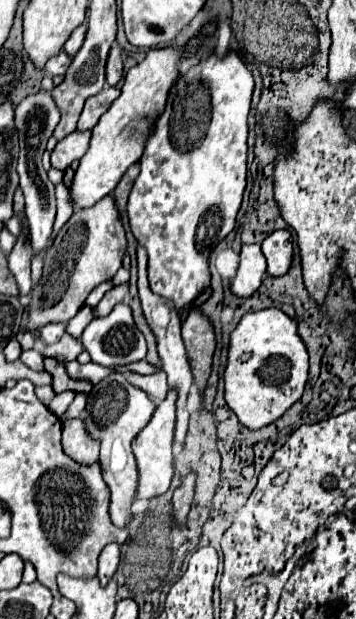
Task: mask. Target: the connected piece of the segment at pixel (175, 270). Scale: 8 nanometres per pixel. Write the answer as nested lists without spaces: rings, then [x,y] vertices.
[[[227,51],[225,57],[211,53],[175,81],[165,111],[157,117],[155,127],[145,141],[139,159],[141,171],[127,201],[129,229],[137,243],[147,249],[151,291],[173,301],[175,309],[191,305],[193,299],[209,287],[207,257],[235,227],[235,217],[247,183],[247,115],[251,109],[251,93],[253,75],[237,51]]]

